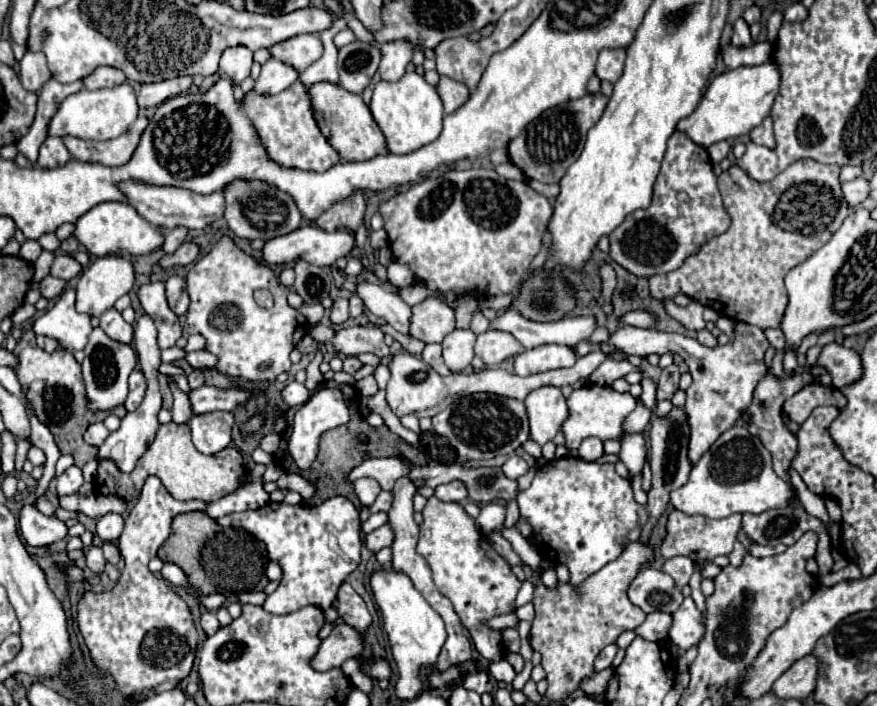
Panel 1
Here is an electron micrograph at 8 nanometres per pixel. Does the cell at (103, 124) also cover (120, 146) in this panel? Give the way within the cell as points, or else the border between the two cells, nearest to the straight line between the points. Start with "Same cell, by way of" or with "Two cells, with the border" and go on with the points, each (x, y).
Two cells, with the border (63, 138), (70, 135), (71, 137), (95, 141), (114, 139), (121, 135), (121, 133), (124, 133), (138, 119), (140, 114)

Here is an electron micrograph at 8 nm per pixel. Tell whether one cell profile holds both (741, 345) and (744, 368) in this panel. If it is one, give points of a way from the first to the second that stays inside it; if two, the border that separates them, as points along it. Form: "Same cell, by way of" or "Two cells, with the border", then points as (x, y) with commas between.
Same cell, by way of (736, 358)

